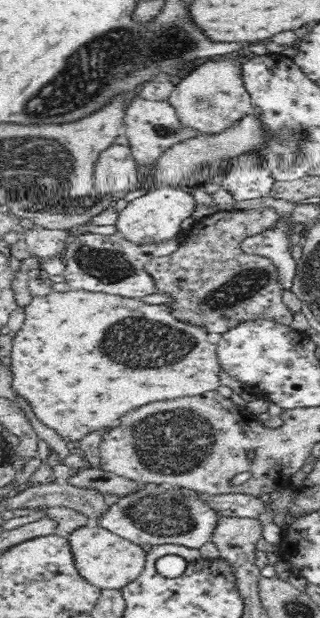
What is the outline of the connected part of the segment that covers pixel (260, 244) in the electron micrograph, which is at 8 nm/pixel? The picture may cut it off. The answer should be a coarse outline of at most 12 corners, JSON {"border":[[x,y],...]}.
{"border":[[279,229],[251,237],[245,252],[273,258],[282,288],[290,288],[296,262],[285,235]]}

